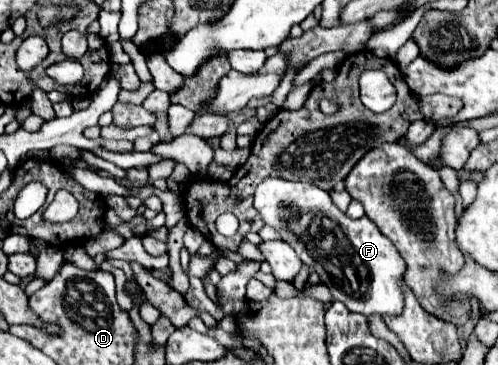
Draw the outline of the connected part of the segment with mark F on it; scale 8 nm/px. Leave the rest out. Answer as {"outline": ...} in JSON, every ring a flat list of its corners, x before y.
{"outline":[[264,179,254,193,254,207,262,215,264,223,278,229,286,243,290,243,296,251,296,255,302,259,304,265,312,267,322,283,328,285,332,297,336,301,342,301,350,311,362,313,362,315,400,315,404,309,404,293,400,287,400,281,406,271,404,259,398,255,394,245,370,223,370,219,350,219,346,213,338,211,334,207,330,195,312,183,294,183,284,179]]}

